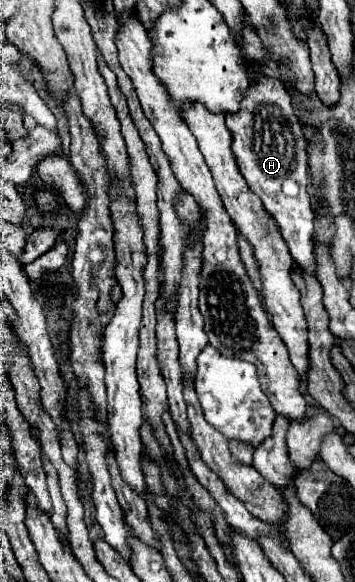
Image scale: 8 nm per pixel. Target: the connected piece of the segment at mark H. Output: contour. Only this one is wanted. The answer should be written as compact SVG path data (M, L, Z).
M260 77L258 83L250 83L242 99L242 109L234 113L234 117L226 117L226 125L232 131L232 151L248 187L260 197L264 209L278 223L280 235L294 261L314 273L314 211L308 195L306 137L294 113L290 93L282 89L282 81Z

